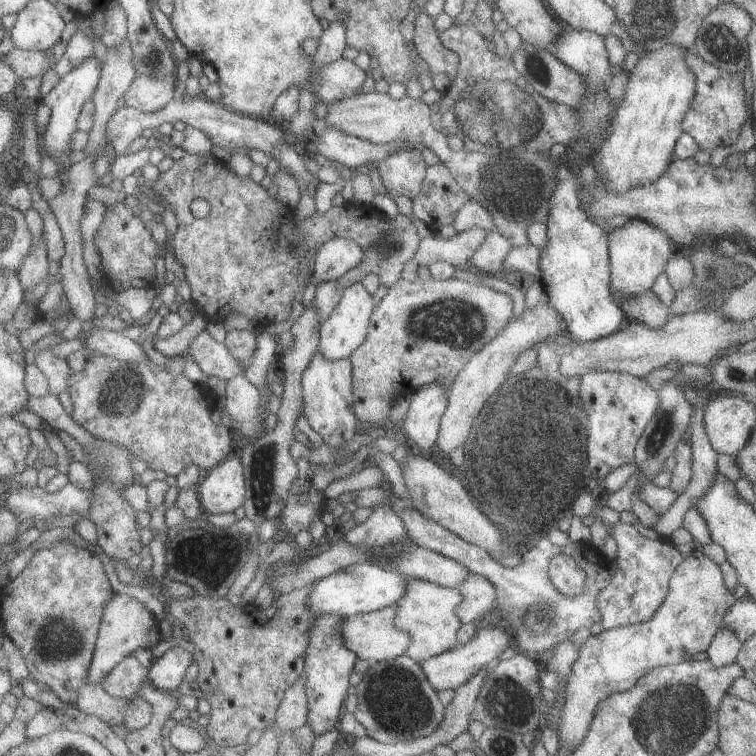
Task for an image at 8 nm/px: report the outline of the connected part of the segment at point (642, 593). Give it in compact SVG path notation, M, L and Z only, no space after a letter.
M619 521L613 524L611 536L616 540L618 547L613 563L614 578L605 584L596 596L601 623L605 630L650 620L668 594L672 573L684 560L670 540L662 537L659 540L647 538L631 523L622 524Z

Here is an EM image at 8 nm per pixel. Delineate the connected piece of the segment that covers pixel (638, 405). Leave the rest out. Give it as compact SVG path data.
M616 371L587 372L580 379L579 395L587 414L588 471L601 481L619 466L634 463L638 439L659 409L659 396L643 378Z

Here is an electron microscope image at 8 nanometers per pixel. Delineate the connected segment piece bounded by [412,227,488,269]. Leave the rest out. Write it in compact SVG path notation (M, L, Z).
M472 227L447 239L436 235L422 238L412 259L419 266L428 266L430 261L446 261L456 269L465 268L472 253L484 242L487 233L486 229Z

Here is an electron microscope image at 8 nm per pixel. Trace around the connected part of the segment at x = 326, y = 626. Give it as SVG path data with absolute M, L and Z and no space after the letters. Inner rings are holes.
M318 615L311 630L305 674L309 696L309 724L316 736L324 736L332 728L339 728L345 713L346 698L350 692L350 676L358 662L358 654L345 643L345 618L338 615Z

